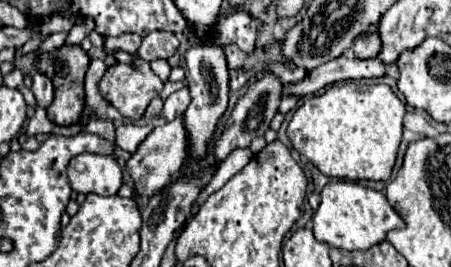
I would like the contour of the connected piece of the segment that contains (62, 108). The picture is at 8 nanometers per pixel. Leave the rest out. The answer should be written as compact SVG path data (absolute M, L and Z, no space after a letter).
M62 45L54 51L38 53L38 59L36 59L34 65L36 65L36 71L46 75L54 85L54 101L46 109L48 119L56 125L76 123L80 119L82 107L84 107L84 75L86 75L86 69L90 65L88 53L80 45Z

